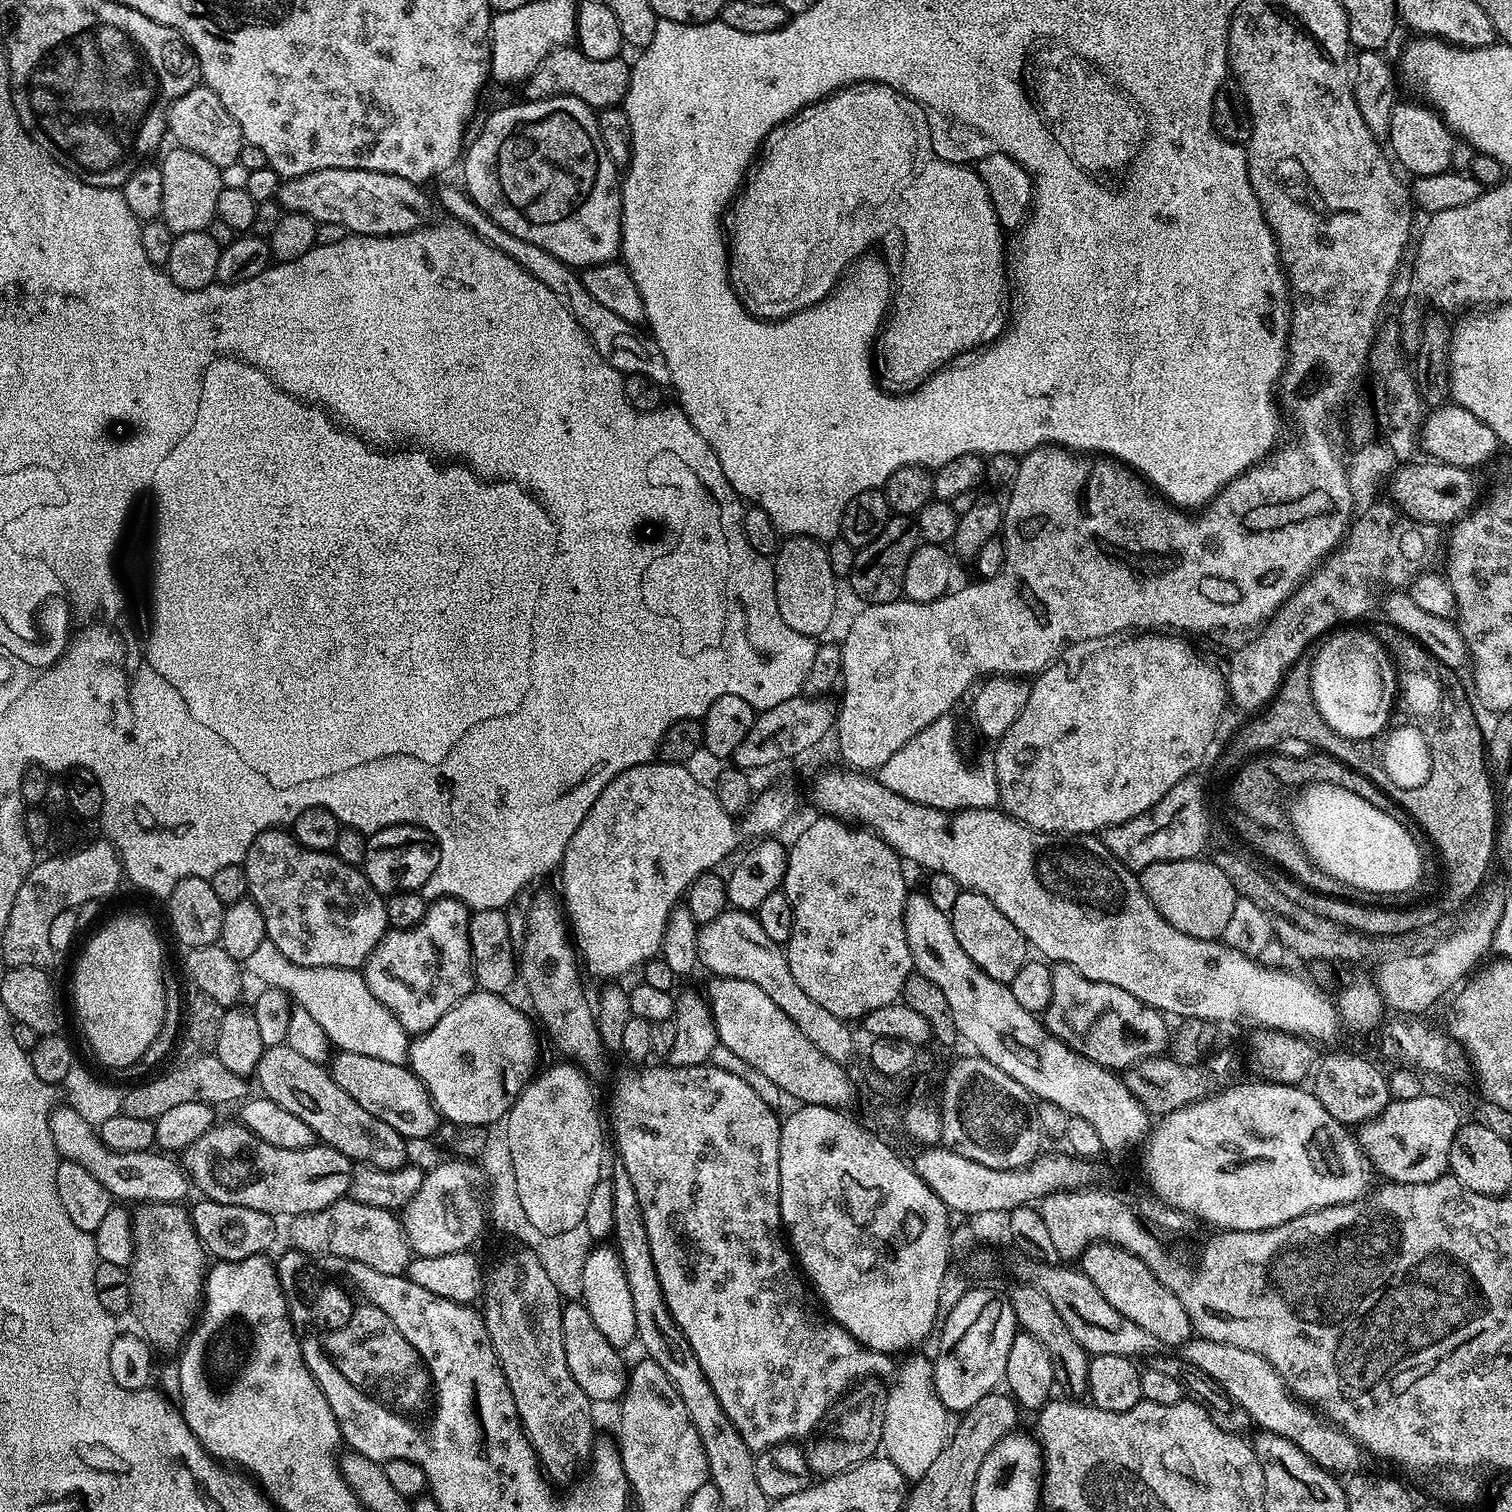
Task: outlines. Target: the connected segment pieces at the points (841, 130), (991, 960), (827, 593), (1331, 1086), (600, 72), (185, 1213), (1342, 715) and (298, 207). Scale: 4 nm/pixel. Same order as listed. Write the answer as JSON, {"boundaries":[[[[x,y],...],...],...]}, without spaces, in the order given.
{"boundaries":[[[[865,82],[839,89],[823,100],[806,105],[795,116],[770,130],[726,213],[728,280],[745,310],[760,320],[784,320],[822,302],[830,294],[836,272],[840,272],[840,268],[844,268],[844,264],[848,264],[864,244],[872,244],[872,240],[880,240],[880,244],[884,244],[884,252],[888,252],[888,260],[892,260],[892,272],[896,272],[896,320],[892,320],[888,336],[884,336],[884,344],[880,344],[880,371],[876,374],[884,388],[912,388],[912,384],[920,384],[924,376],[940,364],[940,360],[948,360],[948,356],[952,356],[952,352],[960,352],[960,348],[980,344],[980,340],[992,342],[992,336],[996,336],[996,332],[1000,332],[1000,324],[1004,324],[1004,272],[1000,272],[999,232],[995,216],[992,216],[992,204],[988,204],[988,196],[984,196],[984,188],[980,188],[980,180],[976,180],[972,172],[964,172],[964,168],[948,168],[948,164],[940,164],[940,160],[928,152],[925,126],[927,114],[923,106],[888,84]]],[[[967,890],[958,894],[958,902],[954,902],[950,915],[954,938],[958,938],[958,943],[962,945],[962,950],[966,950],[970,962],[974,962],[978,970],[990,974],[990,978],[1011,985],[1014,974],[1018,974],[1018,970],[1022,970],[1022,966],[1030,958],[1030,945],[1018,926],[1014,926],[1014,922],[1010,922],[1010,918],[1006,918],[1006,914],[1002,914],[1002,910],[994,906],[994,902],[990,902],[990,898]]],[[[794,536],[785,539],[774,557],[776,569],[776,597],[782,622],[798,634],[820,638],[832,624],[836,612],[836,584],[838,578],[830,566],[827,547],[809,536]]],[[[1332,1052],[1323,1060],[1324,1057],[1315,1065],[1310,1088],[1316,1093],[1318,1102],[1322,1102],[1322,1106],[1326,1106],[1326,1110],[1334,1114],[1338,1123],[1359,1126],[1382,1114],[1390,1099],[1385,1069],[1371,1064],[1364,1056],[1350,1056],[1346,1052]]],[[[575,46],[567,48],[556,48],[549,56],[547,56],[538,67],[533,70],[532,75],[523,81],[524,96],[529,100],[545,100],[551,96],[573,96],[582,102],[586,102],[594,110],[601,108],[614,108],[623,101],[626,90],[628,89],[629,65],[623,64],[623,59],[614,60],[595,60],[594,58],[586,58],[586,54],[582,54],[580,49]]],[[[142,1204],[131,1213],[132,1237],[136,1245],[132,1263],[128,1265],[131,1315],[136,1315],[140,1323],[139,1331],[153,1349],[161,1348],[164,1352],[175,1353],[183,1345],[202,1304],[202,1293],[206,1273],[210,1267],[209,1257],[204,1251],[204,1243],[192,1225],[189,1209],[179,1204]]],[[[1344,628],[1330,637],[1327,637],[1320,645],[1314,662],[1311,661],[1309,669],[1309,688],[1312,692],[1315,704],[1320,704],[1322,712],[1326,714],[1328,722],[1348,736],[1366,736],[1376,732],[1388,712],[1390,696],[1392,696],[1392,674],[1396,670],[1395,663],[1388,650],[1381,644],[1376,635],[1371,631],[1354,630]]],[[[331,168],[285,179],[280,185],[278,203],[284,212],[306,214],[322,224],[337,224],[348,234],[401,236],[433,223],[434,200],[424,190],[421,185],[394,174],[357,168]]]]}

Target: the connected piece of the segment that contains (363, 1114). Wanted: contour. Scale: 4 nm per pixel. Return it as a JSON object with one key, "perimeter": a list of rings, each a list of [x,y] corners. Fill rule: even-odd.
{"perimeter":[[[288,1043],[265,1047],[262,1058],[256,1064],[254,1080],[260,1083],[265,1097],[273,1100],[282,1110],[302,1118],[310,1130],[314,1130],[317,1141],[346,1154],[356,1164],[369,1164],[382,1170],[404,1167],[409,1159],[406,1141],[397,1134],[394,1126],[374,1118],[374,1114],[362,1110],[338,1082],[332,1080],[331,1071],[324,1064],[310,1062],[302,1054],[290,1050]],[[408,1156],[408,1157],[407,1157]]]}

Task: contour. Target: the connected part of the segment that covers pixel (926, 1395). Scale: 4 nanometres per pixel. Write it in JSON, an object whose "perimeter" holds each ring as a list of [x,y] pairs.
{"perimeter":[[[909,1355],[905,1364],[901,1363],[894,1380],[897,1384],[887,1389],[886,1414],[884,1415],[884,1439],[882,1452],[887,1460],[894,1462],[898,1470],[915,1482],[930,1470],[938,1454],[948,1445],[950,1435],[950,1413],[936,1393],[936,1383],[932,1380],[933,1361],[924,1356]]]}

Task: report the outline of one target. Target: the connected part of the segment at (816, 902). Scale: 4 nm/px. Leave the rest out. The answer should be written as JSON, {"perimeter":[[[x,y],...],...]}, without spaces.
{"perimeter":[[[824,814],[819,818],[821,820],[814,821],[788,848],[788,865],[782,885],[782,891],[786,894],[786,898],[794,910],[794,930],[786,945],[788,965],[790,974],[794,974],[794,982],[798,982],[798,986],[802,986],[802,994],[806,994],[806,998],[812,998],[814,1002],[818,1002],[819,1006],[830,1010],[840,1020],[859,1021],[866,1014],[870,1014],[870,1010],[878,1010],[878,1006],[897,1003],[901,999],[903,984],[914,972],[910,946],[906,942],[906,930],[904,929],[904,907],[910,885],[908,885],[907,878],[904,877],[905,865],[900,856],[881,836],[863,826],[853,826],[834,816]]]}

